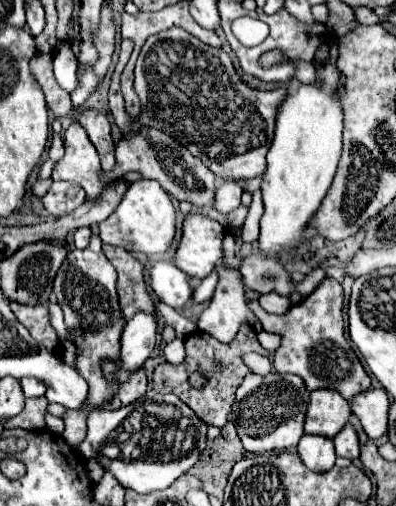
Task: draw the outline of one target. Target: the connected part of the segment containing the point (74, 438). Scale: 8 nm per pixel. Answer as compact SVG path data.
M67 410L63 414L63 422L65 425L65 430L63 430L63 438L67 440L67 444L71 448L77 448L81 444L81 440L86 437L87 433L87 424L86 424L87 414L81 412L81 410Z

